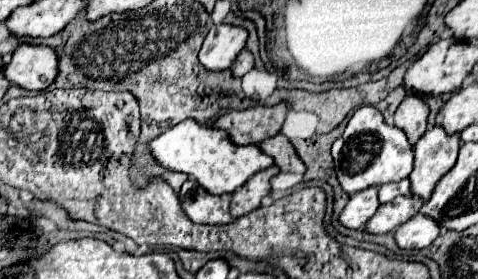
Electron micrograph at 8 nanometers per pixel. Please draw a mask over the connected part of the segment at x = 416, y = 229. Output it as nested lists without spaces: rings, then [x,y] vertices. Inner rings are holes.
[[[417,214],[405,224],[399,226],[395,232],[395,240],[399,248],[425,248],[429,246],[441,232],[441,226],[433,222],[431,218],[425,218],[425,214]]]

